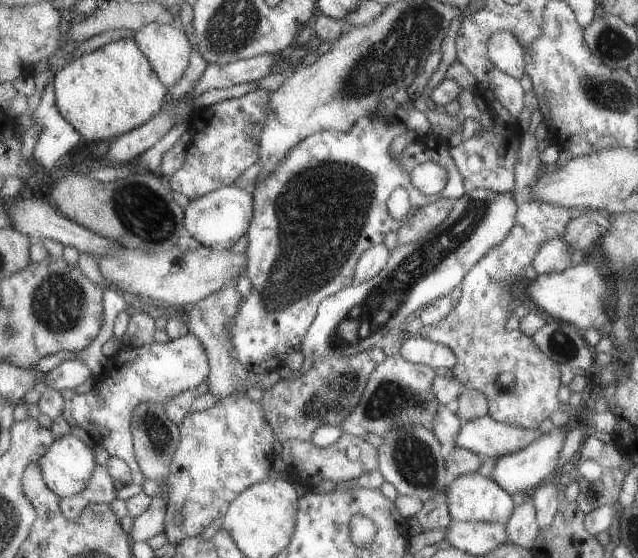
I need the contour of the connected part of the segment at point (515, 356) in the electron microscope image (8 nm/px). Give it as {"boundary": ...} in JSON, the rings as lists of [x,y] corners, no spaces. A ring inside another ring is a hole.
{"boundary":[[[537,199],[521,202],[518,221],[512,233],[487,257],[477,262],[460,284],[462,295],[453,312],[441,322],[423,326],[417,335],[454,350],[458,363],[453,373],[468,389],[477,389],[487,395],[489,415],[494,419],[518,427],[539,429],[548,426],[549,418],[555,412],[565,411],[572,423],[585,425],[591,420],[596,432],[610,437],[619,428],[615,414],[610,411],[587,411],[584,407],[564,403],[559,395],[563,386],[559,363],[545,354],[533,337],[520,328],[510,332],[505,328],[516,305],[513,294],[523,282],[525,268],[532,264],[541,245],[564,236],[567,225],[577,214],[569,207]]]}

